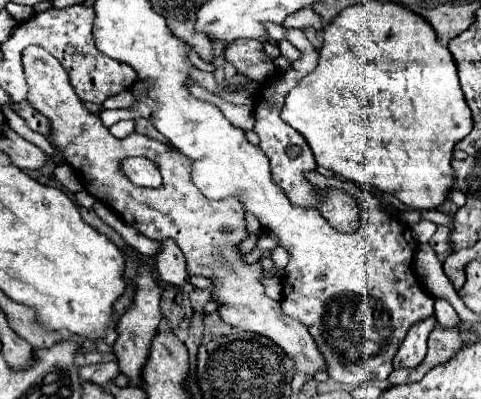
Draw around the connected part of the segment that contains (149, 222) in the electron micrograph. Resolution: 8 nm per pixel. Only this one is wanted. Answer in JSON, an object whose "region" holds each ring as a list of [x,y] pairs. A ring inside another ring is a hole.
{"region":[[[27,47],[23,51],[23,71],[25,71],[25,77],[27,77],[27,85],[29,85],[29,95],[27,99],[31,101],[31,105],[43,113],[45,117],[51,119],[53,123],[53,135],[51,139],[55,141],[55,145],[63,151],[67,163],[75,169],[75,173],[79,175],[81,183],[85,185],[87,193],[91,193],[93,197],[97,197],[99,201],[103,201],[105,205],[109,205],[109,209],[113,213],[119,213],[119,217],[135,227],[139,233],[143,233],[145,237],[149,239],[175,239],[179,249],[183,251],[185,255],[185,261],[187,261],[187,271],[189,275],[201,275],[201,277],[207,277],[211,279],[213,283],[213,289],[211,289],[211,299],[217,303],[217,313],[219,317],[229,323],[231,327],[239,327],[243,331],[253,331],[253,333],[259,333],[259,335],[265,335],[269,337],[273,343],[277,343],[281,349],[285,349],[293,359],[295,359],[295,367],[313,375],[315,371],[319,369],[325,369],[325,361],[323,357],[319,355],[317,347],[315,347],[315,341],[313,337],[309,335],[307,327],[301,325],[297,319],[289,319],[287,315],[283,315],[281,311],[281,305],[279,301],[273,301],[265,295],[265,287],[261,283],[263,279],[263,267],[261,267],[261,261],[255,261],[255,263],[245,263],[243,257],[239,253],[239,245],[249,237],[247,235],[247,223],[245,223],[245,209],[241,207],[241,201],[239,199],[221,199],[221,201],[213,201],[213,199],[207,199],[205,195],[201,195],[201,191],[197,191],[197,187],[193,187],[193,179],[189,175],[191,167],[189,167],[189,157],[187,155],[181,155],[177,149],[173,149],[171,145],[167,143],[161,143],[157,139],[149,139],[145,135],[139,135],[139,133],[131,133],[129,137],[125,139],[117,139],[109,133],[107,127],[103,127],[99,115],[93,115],[89,113],[83,105],[81,105],[81,99],[77,97],[77,93],[73,91],[71,83],[69,83],[69,77],[67,77],[67,71],[61,67],[61,63],[49,55],[43,47]],[[125,157],[147,157],[151,161],[155,161],[161,169],[161,175],[163,175],[163,185],[159,189],[145,189],[145,187],[137,187],[133,185],[119,169],[119,163],[121,159]]]}

